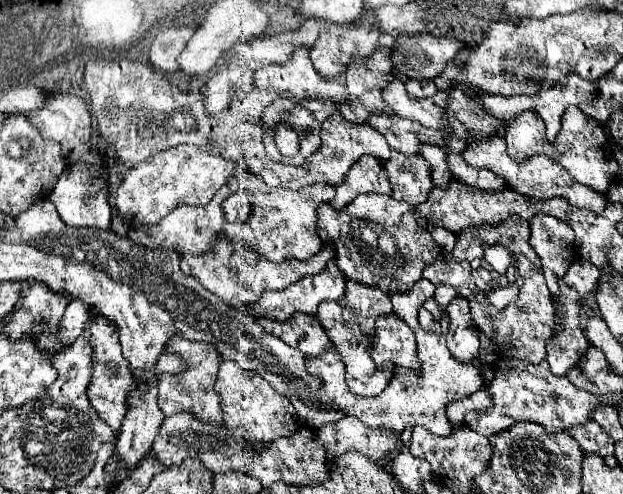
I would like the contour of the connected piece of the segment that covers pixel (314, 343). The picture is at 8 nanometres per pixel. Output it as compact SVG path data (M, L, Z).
M294 312L288 320L268 320L258 316L256 322L270 334L278 336L282 342L286 342L292 348L302 350L304 354L318 354L324 352L330 344L330 338L326 330L322 328L320 320L316 314L304 314L304 312Z

